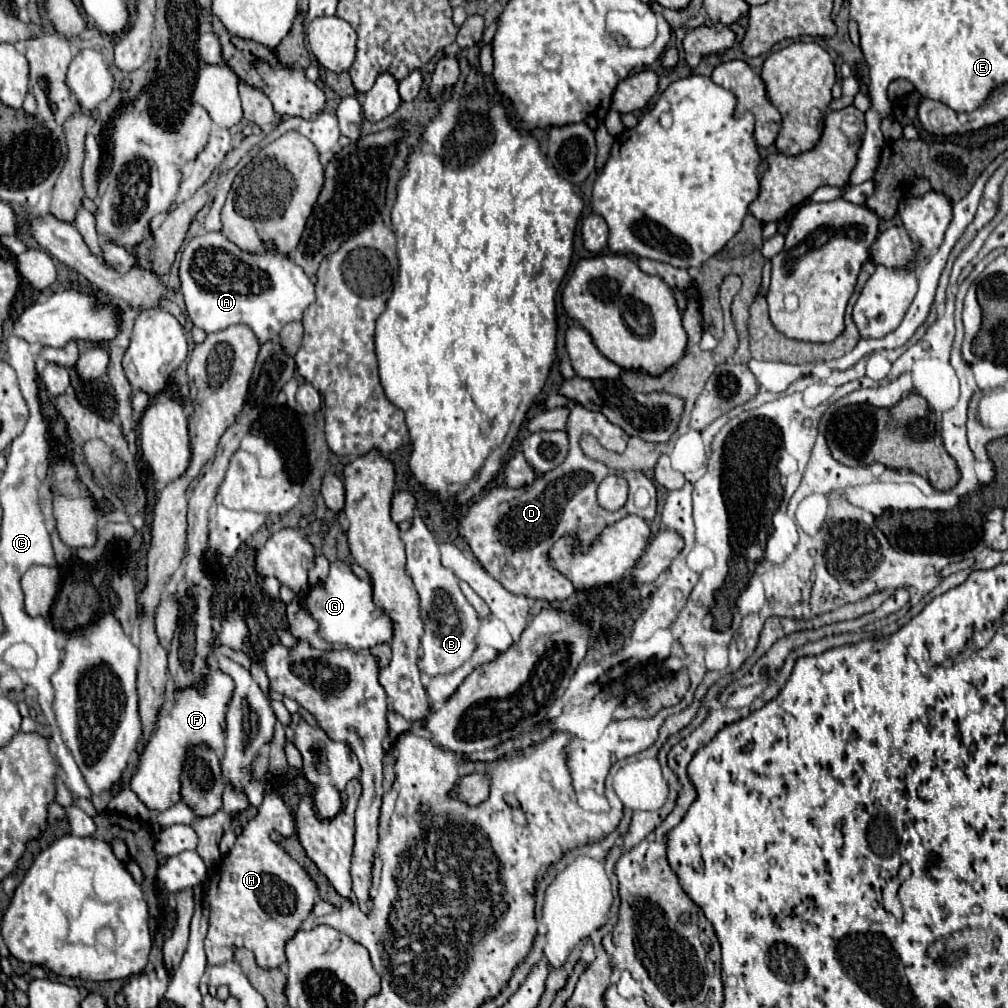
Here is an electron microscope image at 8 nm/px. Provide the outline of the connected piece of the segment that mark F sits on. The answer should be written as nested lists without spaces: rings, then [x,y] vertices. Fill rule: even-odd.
[[[212,670],[208,674],[208,682],[204,690],[186,688],[182,692],[174,692],[172,702],[160,712],[156,730],[152,738],[146,742],[138,770],[130,780],[130,788],[138,794],[138,798],[150,810],[166,810],[168,806],[180,802],[180,782],[178,776],[182,772],[182,762],[186,758],[186,750],[194,744],[204,744],[210,748],[224,748],[224,726],[226,726],[226,706],[232,694],[232,678],[222,674],[220,670]]]

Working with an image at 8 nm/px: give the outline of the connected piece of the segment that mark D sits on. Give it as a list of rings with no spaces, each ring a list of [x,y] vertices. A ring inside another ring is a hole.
[[[576,404],[570,408],[568,426],[566,426],[570,452],[556,470],[542,474],[532,484],[522,486],[522,488],[500,486],[500,488],[488,490],[458,520],[458,532],[462,538],[466,538],[472,554],[480,560],[484,570],[512,594],[522,594],[526,598],[548,600],[548,602],[556,602],[556,600],[560,602],[560,600],[574,596],[576,590],[574,590],[572,582],[564,574],[556,572],[548,562],[548,550],[560,536],[576,534],[578,546],[582,548],[594,536],[598,536],[602,532],[602,528],[618,522],[620,518],[624,518],[628,514],[642,516],[648,522],[652,522],[656,516],[654,482],[648,476],[644,476],[642,472],[610,470],[596,460],[584,458],[584,454],[578,446],[578,440],[584,432],[596,436],[606,450],[614,450],[614,452],[624,452],[626,442],[630,438],[622,428],[610,424],[600,412],[590,412]],[[608,474],[622,476],[630,486],[628,502],[624,504],[624,508],[620,508],[616,512],[604,510],[596,500],[596,488],[598,488],[600,480]],[[640,488],[644,488],[646,494],[642,494],[642,504],[636,504],[634,496],[636,496],[636,490],[640,490]]]

